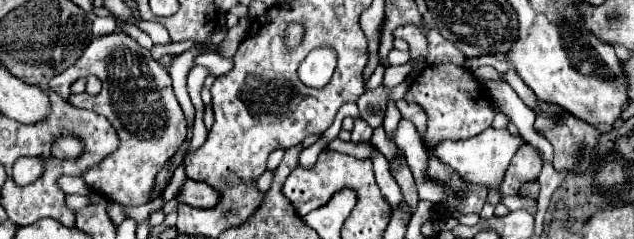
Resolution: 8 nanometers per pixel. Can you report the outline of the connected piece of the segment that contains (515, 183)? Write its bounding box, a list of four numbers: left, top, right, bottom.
[499,145,541,197]

